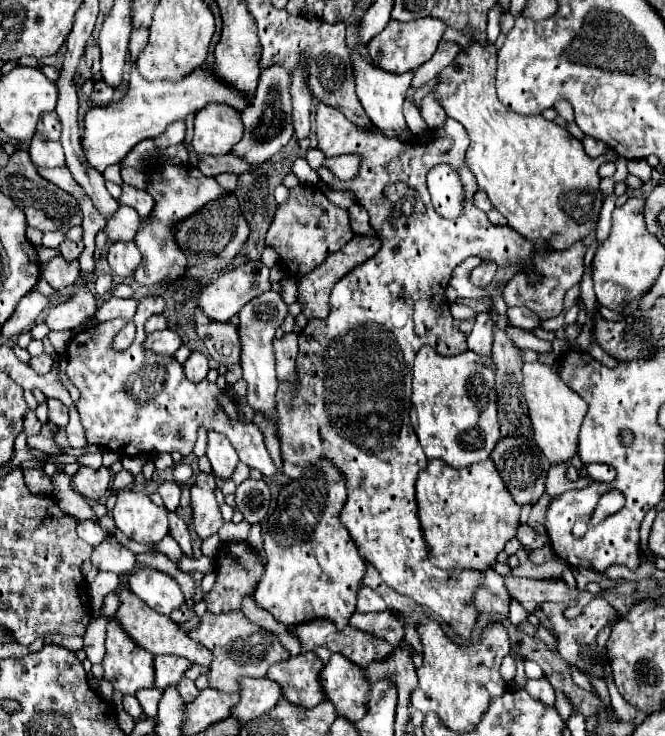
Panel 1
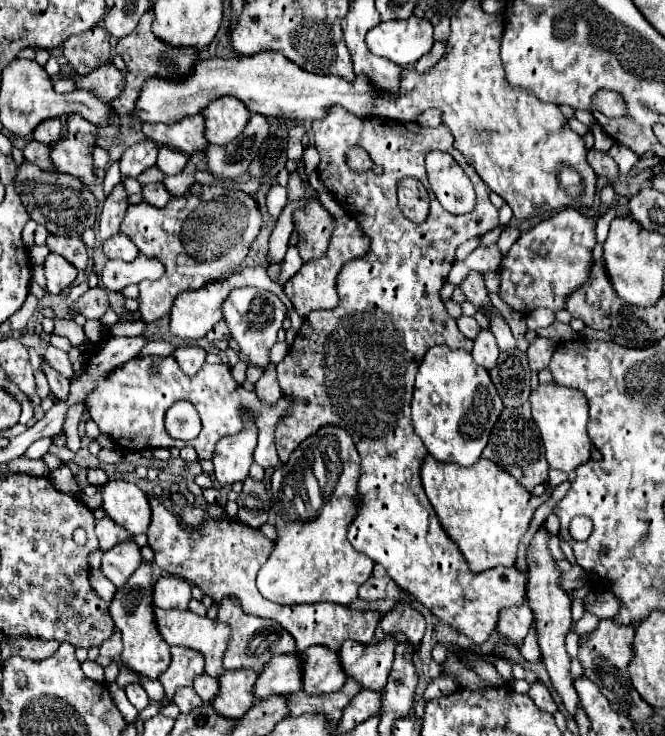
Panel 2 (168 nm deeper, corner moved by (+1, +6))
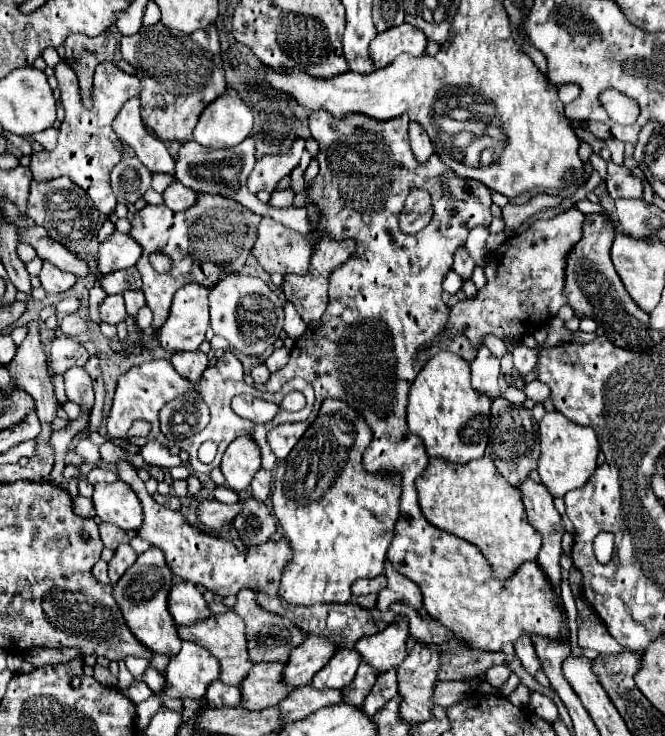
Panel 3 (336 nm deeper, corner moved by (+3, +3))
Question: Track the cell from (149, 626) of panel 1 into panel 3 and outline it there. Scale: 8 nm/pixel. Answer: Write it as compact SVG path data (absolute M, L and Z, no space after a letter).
M228 611L224 615L216 615L210 617L206 621L198 621L194 625L188 627L178 627L178 635L184 641L194 641L202 647L208 647L208 651L220 661L222 671L220 671L220 679L226 685L240 685L240 681L246 679L248 669L254 665L250 663L250 655L248 655L248 647L246 647L246 633L244 633L244 621L242 617L238 617L234 611Z

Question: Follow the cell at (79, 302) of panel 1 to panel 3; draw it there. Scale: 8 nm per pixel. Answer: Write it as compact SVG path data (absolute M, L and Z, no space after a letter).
M120 293L118 295L108 295L104 299L104 303L100 305L100 317L102 317L102 321L112 323L112 325L118 325L118 323L126 321L128 313L126 313L126 305L124 305L124 297Z

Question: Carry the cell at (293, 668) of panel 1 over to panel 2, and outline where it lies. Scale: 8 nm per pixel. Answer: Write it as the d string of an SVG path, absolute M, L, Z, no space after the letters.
M310 646L298 656L302 662L302 690L306 694L330 694L340 690L340 686L346 682L338 654L326 646Z

